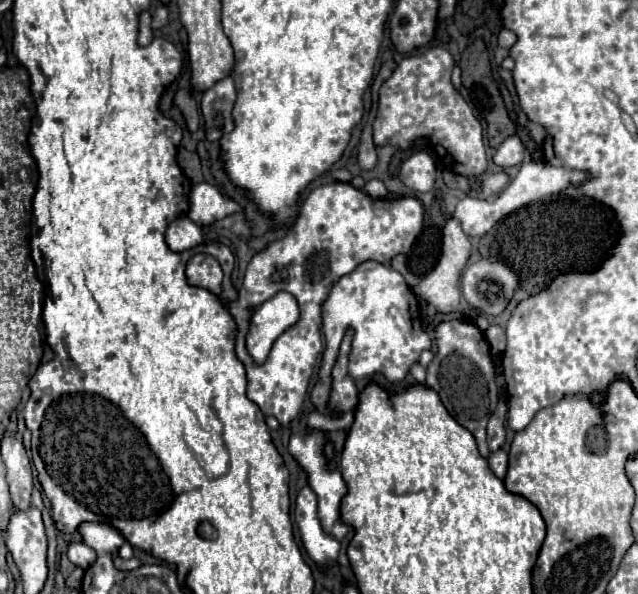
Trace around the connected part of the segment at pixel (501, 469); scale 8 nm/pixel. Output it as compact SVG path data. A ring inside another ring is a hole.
M503 449L491 453L491 457L489 457L489 465L491 465L493 473L495 473L499 479L503 479L505 473L507 473L507 453L505 453Z

